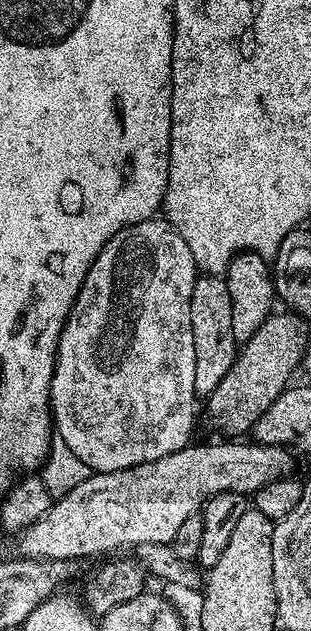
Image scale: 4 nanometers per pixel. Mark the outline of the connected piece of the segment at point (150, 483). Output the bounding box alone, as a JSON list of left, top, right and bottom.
[17,441,291,561]

